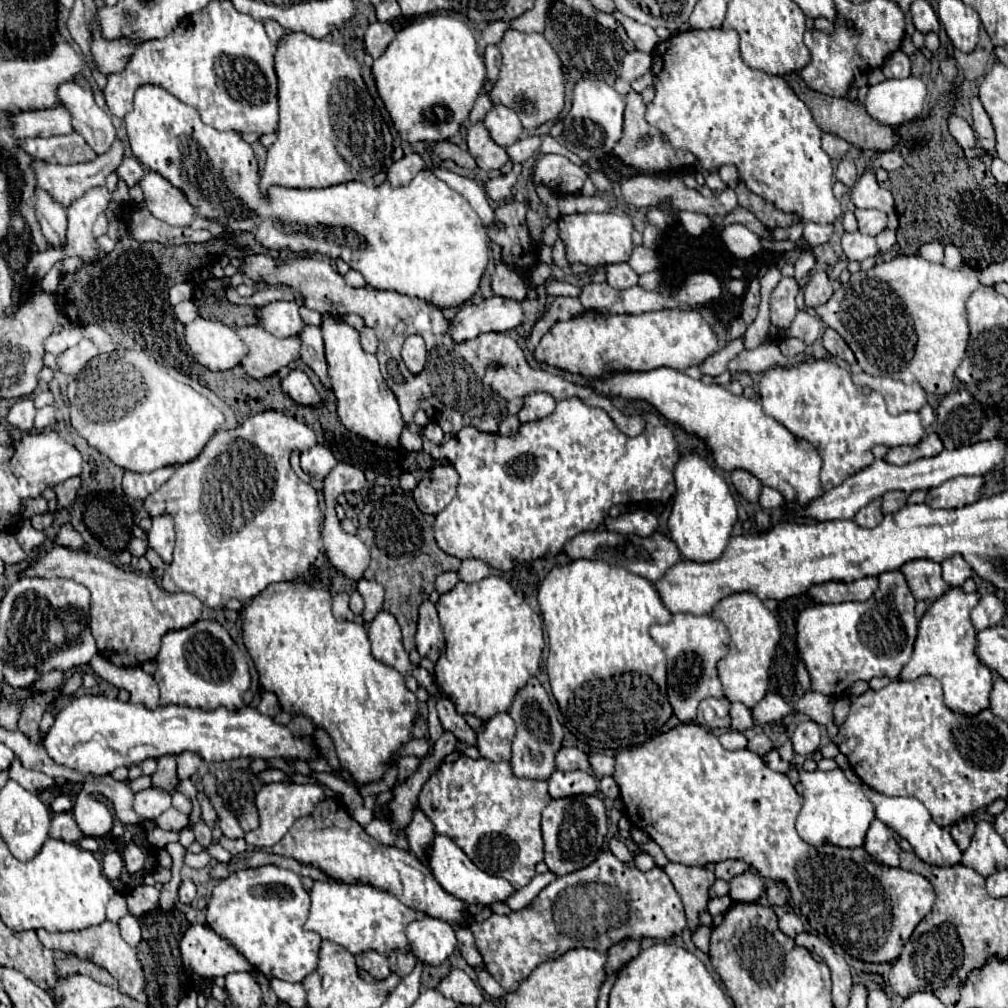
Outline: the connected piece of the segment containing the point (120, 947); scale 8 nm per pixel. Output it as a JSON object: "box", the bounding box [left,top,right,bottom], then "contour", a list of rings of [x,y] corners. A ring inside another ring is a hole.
{"box":[38,920,146,1004],"contour":[[[106,920],[98,926],[88,926],[80,932],[46,932],[46,930],[38,930],[38,938],[40,942],[50,948],[50,950],[62,950],[62,952],[68,952],[68,954],[74,954],[78,958],[84,958],[84,960],[90,960],[102,968],[106,968],[120,984],[120,990],[128,996],[132,996],[134,1000],[138,1002],[144,1002],[146,1004],[146,992],[144,992],[144,972],[142,972],[142,964],[140,960],[136,958],[136,950],[130,948],[122,936],[120,936],[120,930],[118,930],[118,924]]]}

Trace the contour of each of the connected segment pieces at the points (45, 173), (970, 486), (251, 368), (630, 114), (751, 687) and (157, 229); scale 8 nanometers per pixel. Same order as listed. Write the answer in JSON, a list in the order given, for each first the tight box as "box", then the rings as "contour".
[{"box":[34,140,124,208],"contour":[[[116,140],[116,144],[112,144],[112,148],[98,156],[96,160],[84,162],[84,164],[72,164],[72,166],[60,166],[60,164],[48,164],[48,162],[34,162],[34,172],[36,172],[36,180],[38,180],[38,188],[46,190],[60,206],[68,208],[72,202],[76,202],[78,198],[84,196],[84,192],[88,188],[96,188],[96,186],[104,186],[106,176],[112,174],[124,156],[124,144],[120,140]]]},{"box":[926,476,982,508],"contour":[[[956,476],[930,490],[926,504],[932,508],[962,508],[974,504],[982,494],[982,476]]]},{"box":[238,324,302,378],"contour":[[[259,324],[238,328],[238,332],[240,338],[250,348],[250,354],[244,358],[242,368],[252,378],[278,374],[280,368],[300,358],[300,346],[302,346],[300,334],[292,338],[278,338],[260,328]]]},{"box":[614,90,696,172],"contour":[[[632,90],[632,92],[626,96],[624,136],[622,136],[622,140],[616,144],[614,154],[616,154],[622,162],[626,162],[626,164],[630,164],[630,166],[634,166],[634,168],[638,168],[638,170],[642,170],[642,172],[678,172],[678,170],[692,168],[694,162],[696,162],[696,158],[694,158],[690,152],[676,152],[676,150],[668,144],[668,140],[664,140],[664,136],[644,120],[644,112],[646,112],[646,104],[642,102],[640,94]]]},{"box":[712,592,780,708],"contour":[[[738,592],[722,598],[712,610],[712,614],[724,620],[732,636],[728,656],[718,662],[718,674],[724,686],[724,696],[730,702],[742,702],[748,708],[754,708],[754,704],[758,704],[769,690],[768,670],[774,660],[776,644],[780,642],[778,620],[752,592]]]},{"box":[128,204,212,244],"contour":[[[144,204],[130,206],[128,208],[134,218],[128,224],[128,230],[132,238],[146,242],[146,240],[156,240],[160,244],[190,244],[190,242],[208,242],[212,234],[208,230],[192,230],[192,228],[178,228],[164,224],[156,220]]]}]

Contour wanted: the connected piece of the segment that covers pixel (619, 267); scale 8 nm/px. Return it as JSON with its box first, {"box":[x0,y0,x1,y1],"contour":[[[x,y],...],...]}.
{"box":[606,264,638,290],"contour":[[[612,264],[606,266],[606,282],[614,288],[626,290],[638,284],[638,274],[628,264]]]}

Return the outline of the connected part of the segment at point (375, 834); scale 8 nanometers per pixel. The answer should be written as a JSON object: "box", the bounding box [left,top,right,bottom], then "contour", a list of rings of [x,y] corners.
{"box":[366,818,408,850],"contour":[[[374,818],[374,820],[366,826],[366,832],[368,832],[372,838],[376,838],[378,842],[382,842],[382,844],[394,844],[394,846],[398,846],[398,848],[408,850],[408,840],[404,838],[404,834],[394,832],[392,826],[386,824],[384,820]]]}

